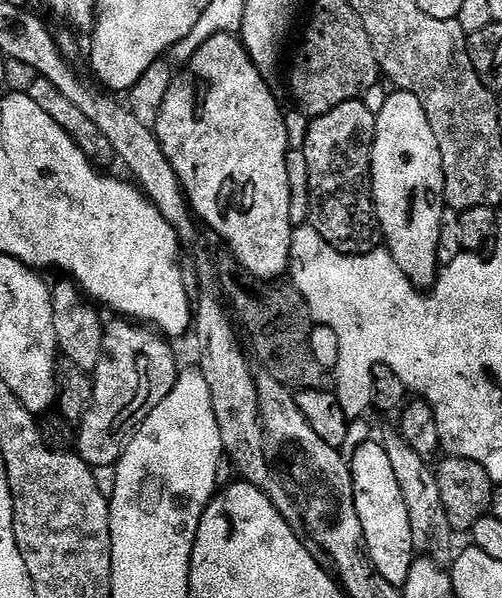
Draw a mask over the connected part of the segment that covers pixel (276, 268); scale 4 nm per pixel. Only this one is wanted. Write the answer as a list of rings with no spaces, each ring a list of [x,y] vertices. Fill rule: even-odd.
[[[216,34],[175,75],[153,129],[168,162],[172,162],[172,170],[176,170],[176,178],[182,183],[195,217],[230,247],[235,256],[231,257],[243,272],[258,280],[274,282],[290,271],[296,225],[292,222],[292,190],[288,186],[286,157],[292,150],[290,132],[273,90],[266,84],[269,84],[267,77],[252,62],[241,39],[237,35]]]

